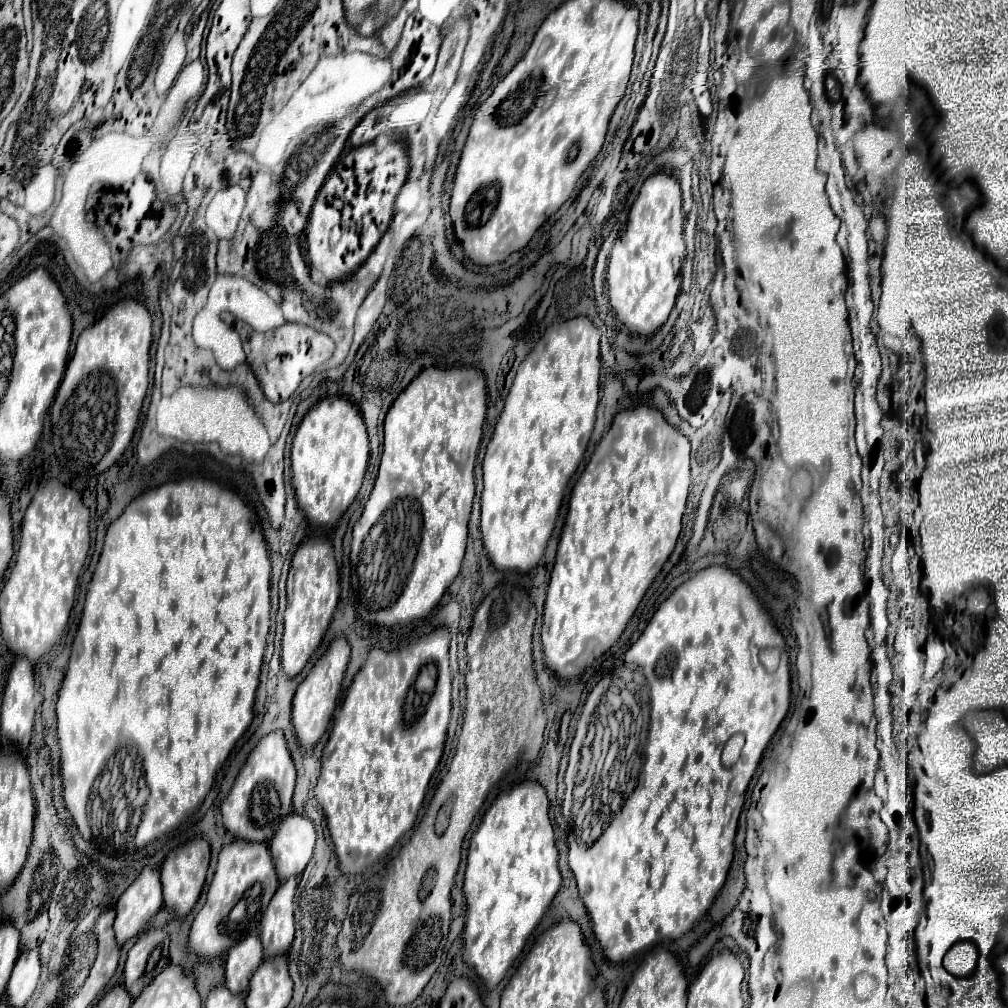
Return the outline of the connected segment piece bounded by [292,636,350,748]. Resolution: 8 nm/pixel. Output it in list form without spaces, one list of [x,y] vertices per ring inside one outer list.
[[[342,636],[334,638],[334,642],[318,658],[318,662],[314,664],[310,674],[298,686],[298,690],[294,694],[294,702],[292,702],[292,722],[294,722],[294,730],[296,730],[300,746],[304,746],[304,748],[314,746],[322,738],[322,734],[326,732],[326,728],[330,724],[330,718],[334,714],[334,708],[336,708],[338,694],[342,690],[342,680],[344,680],[348,658],[350,658],[348,640],[342,638]]]

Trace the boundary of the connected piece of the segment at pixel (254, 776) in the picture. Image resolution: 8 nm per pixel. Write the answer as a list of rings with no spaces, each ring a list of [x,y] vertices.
[[[272,732],[264,736],[258,746],[248,754],[232,790],[222,802],[222,820],[226,830],[234,838],[250,842],[268,842],[276,832],[278,824],[292,812],[292,792],[294,792],[296,770],[292,756],[286,746],[284,732]]]

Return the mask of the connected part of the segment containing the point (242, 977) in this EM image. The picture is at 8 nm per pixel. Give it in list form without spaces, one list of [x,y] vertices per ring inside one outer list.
[[[250,934],[250,938],[244,938],[238,942],[238,946],[232,946],[226,956],[226,988],[242,994],[248,990],[248,982],[254,974],[254,970],[260,966],[264,958],[260,936]]]

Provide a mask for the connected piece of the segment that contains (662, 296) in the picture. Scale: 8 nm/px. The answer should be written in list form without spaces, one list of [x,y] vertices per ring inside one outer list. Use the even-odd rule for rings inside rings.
[[[656,172],[634,200],[626,232],[614,242],[608,258],[608,296],[624,326],[642,336],[654,334],[668,318],[680,292],[680,262],[684,258],[684,210],[678,180]]]

